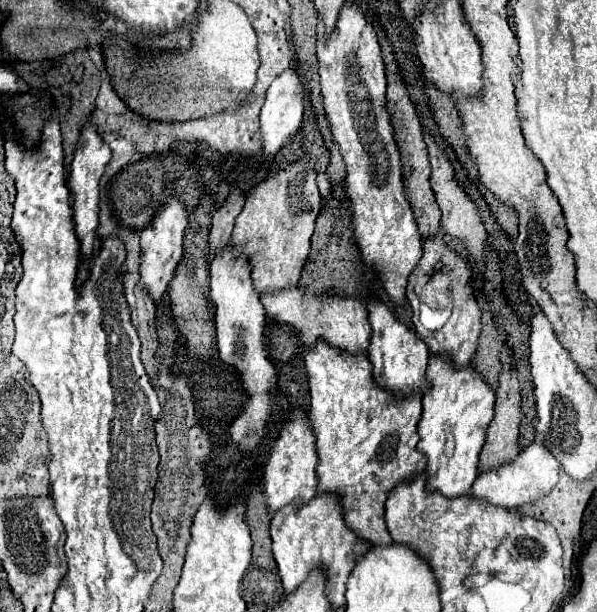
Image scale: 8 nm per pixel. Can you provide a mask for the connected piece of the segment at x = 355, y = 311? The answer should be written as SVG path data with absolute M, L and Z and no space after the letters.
M302 287L296 289L286 289L280 293L270 293L260 297L266 317L272 317L272 321L284 321L288 329L296 329L296 337L300 337L300 343L304 349L312 349L320 341L326 345L332 345L334 349L342 349L350 355L362 355L368 353L370 349L370 337L372 337L372 327L368 321L368 311L364 303L350 299L350 297L314 297L310 293L304 293Z

